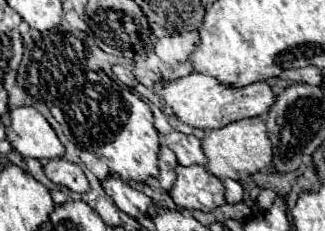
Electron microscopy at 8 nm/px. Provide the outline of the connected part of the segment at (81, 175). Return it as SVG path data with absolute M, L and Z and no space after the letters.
M53 158L45 162L45 174L49 180L53 180L59 186L69 188L71 192L89 192L89 182L85 178L85 172L81 166L65 160L65 158Z

